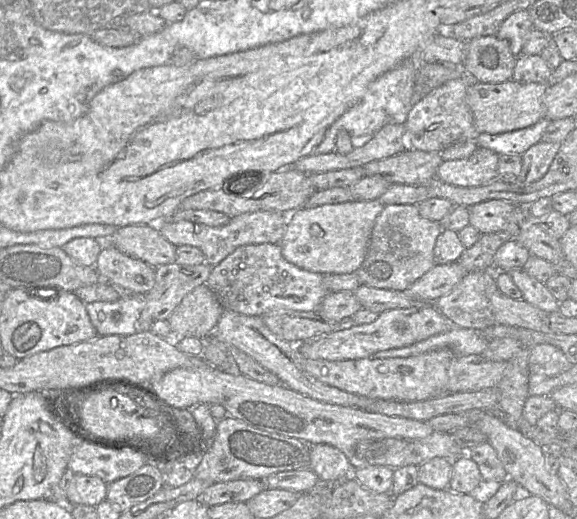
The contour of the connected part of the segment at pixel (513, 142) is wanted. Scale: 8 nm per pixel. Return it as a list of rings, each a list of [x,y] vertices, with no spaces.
[[[543,118],[535,124],[519,130],[499,134],[480,133],[476,143],[478,147],[490,149],[498,155],[523,155],[541,141],[551,122],[551,120]]]

